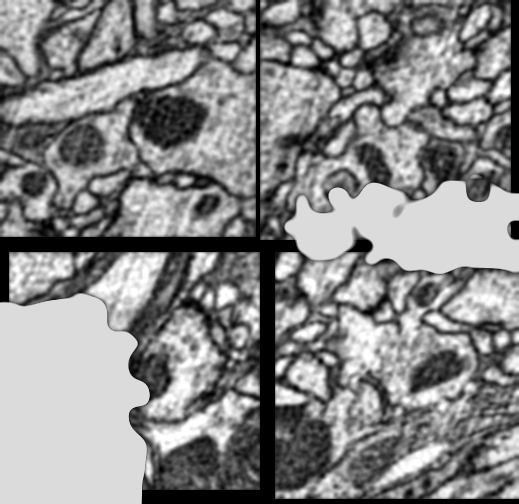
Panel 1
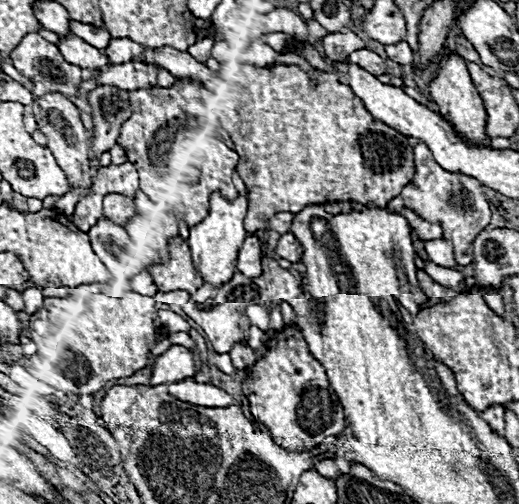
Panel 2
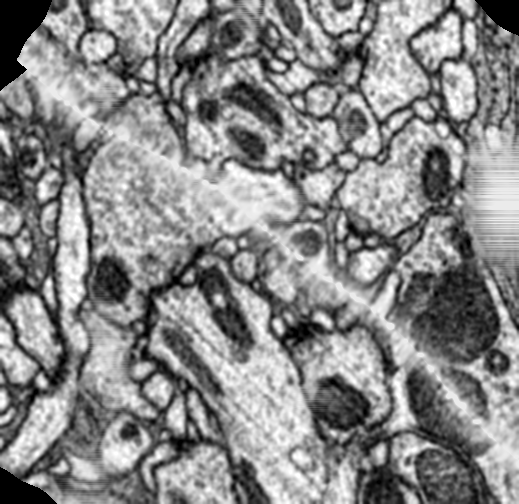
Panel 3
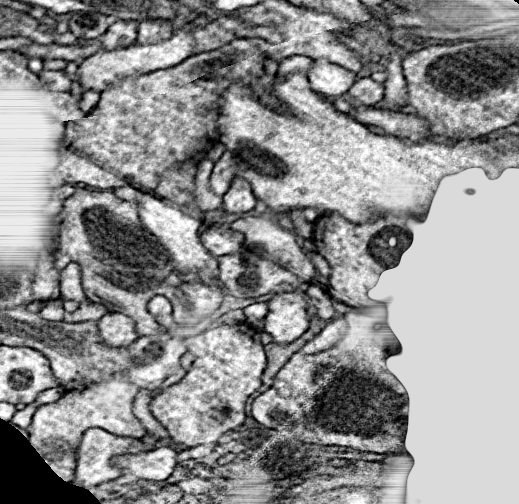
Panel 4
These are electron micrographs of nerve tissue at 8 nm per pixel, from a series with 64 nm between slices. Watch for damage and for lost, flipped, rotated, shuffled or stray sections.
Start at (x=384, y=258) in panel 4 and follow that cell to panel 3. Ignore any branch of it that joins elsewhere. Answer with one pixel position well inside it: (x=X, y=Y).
(x=343, y=374)

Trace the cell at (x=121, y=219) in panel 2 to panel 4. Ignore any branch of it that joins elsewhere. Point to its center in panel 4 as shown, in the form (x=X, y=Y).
(x=117, y=329)

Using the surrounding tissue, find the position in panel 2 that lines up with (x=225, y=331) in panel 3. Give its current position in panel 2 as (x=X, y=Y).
(x=355, y=270)

